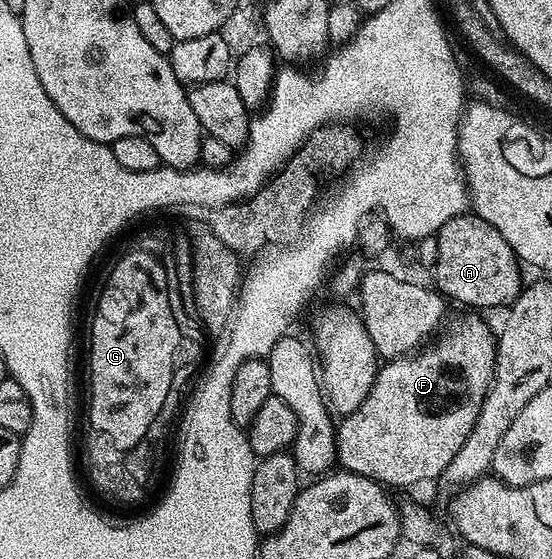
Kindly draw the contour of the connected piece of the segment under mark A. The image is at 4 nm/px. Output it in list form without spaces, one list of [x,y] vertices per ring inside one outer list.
[[[473,213],[457,215],[452,217],[452,221],[444,221],[444,225],[440,225],[432,270],[433,286],[447,300],[455,299],[456,302],[463,303],[466,306],[463,308],[466,309],[505,308],[514,302],[524,286],[523,268],[512,245],[508,245],[508,241],[504,241],[504,237],[500,237],[500,232],[492,229],[488,221]]]

